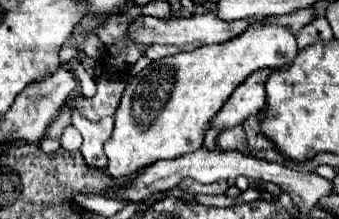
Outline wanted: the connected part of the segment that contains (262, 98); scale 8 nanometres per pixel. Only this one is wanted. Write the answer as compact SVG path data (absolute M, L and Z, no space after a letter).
M261 69L255 71L251 77L247 77L247 81L243 81L243 85L239 85L233 91L233 95L227 99L223 109L215 115L211 127L217 131L227 131L247 121L247 117L259 113L267 103L265 81L269 73L271 69Z

